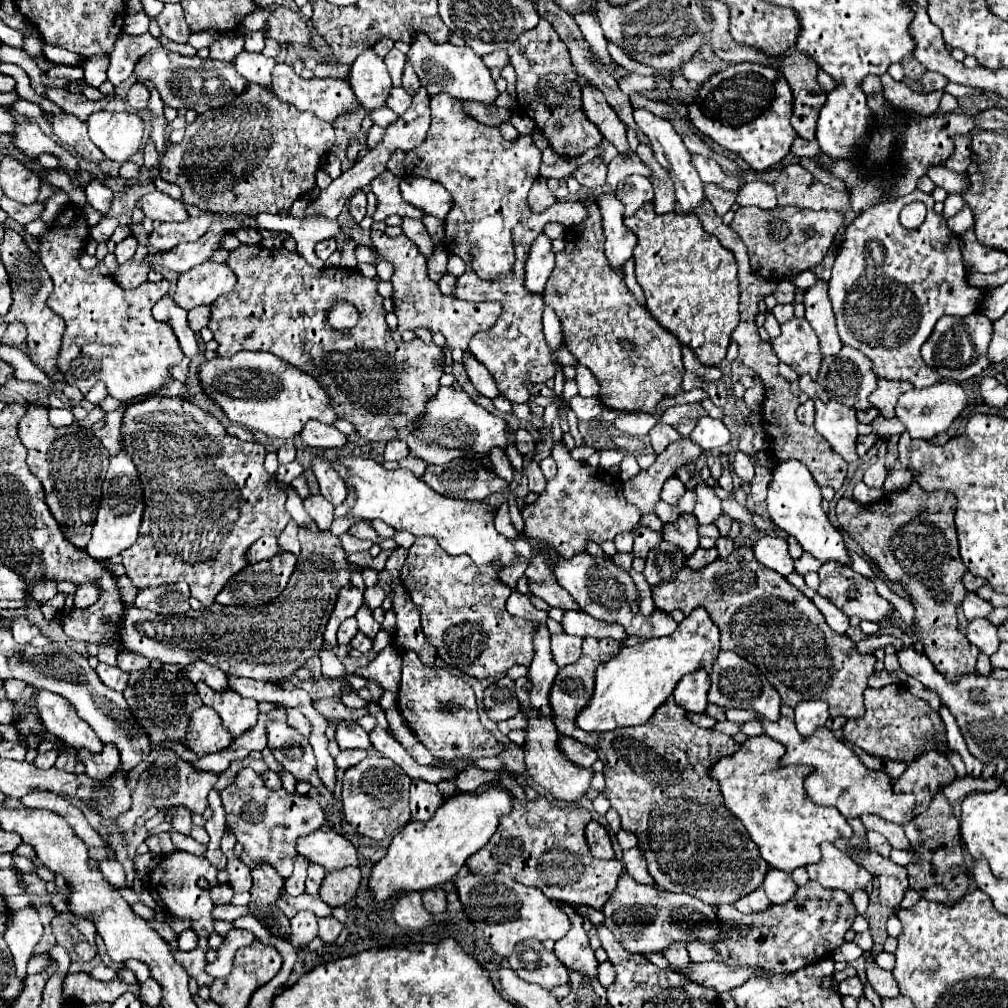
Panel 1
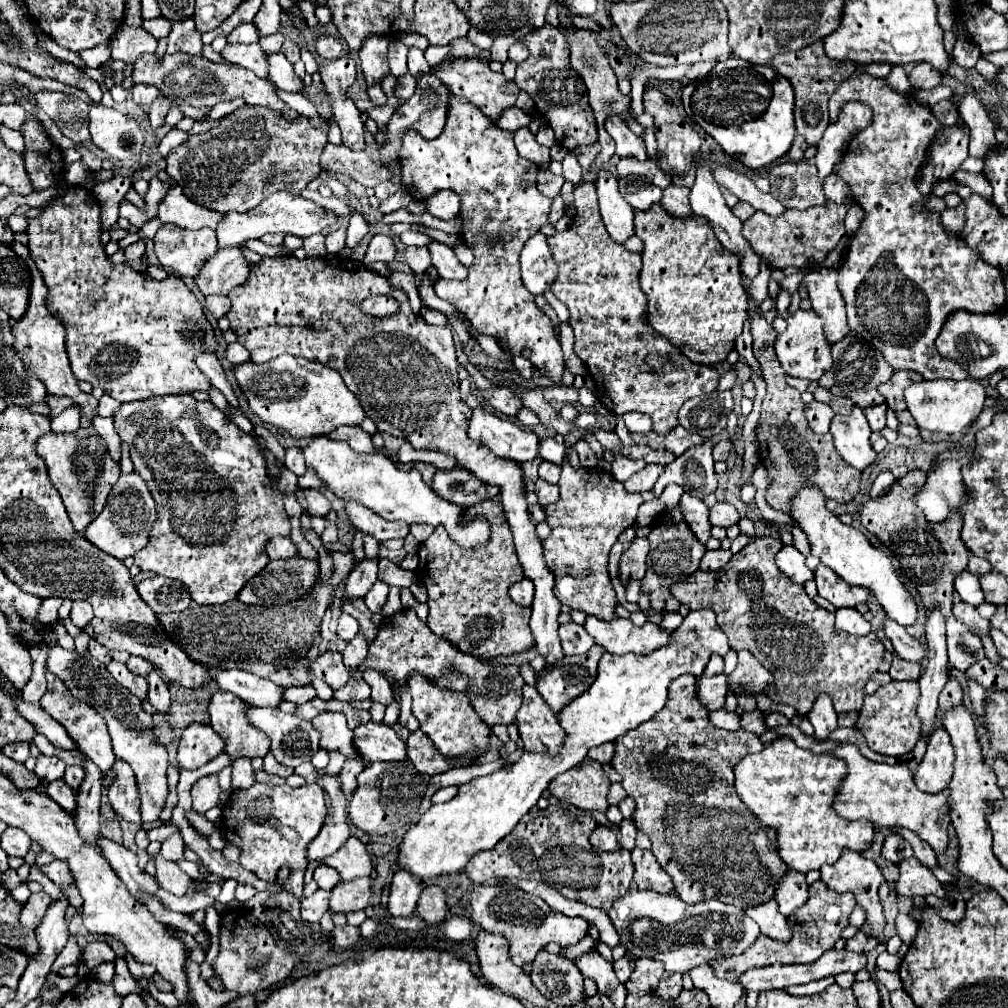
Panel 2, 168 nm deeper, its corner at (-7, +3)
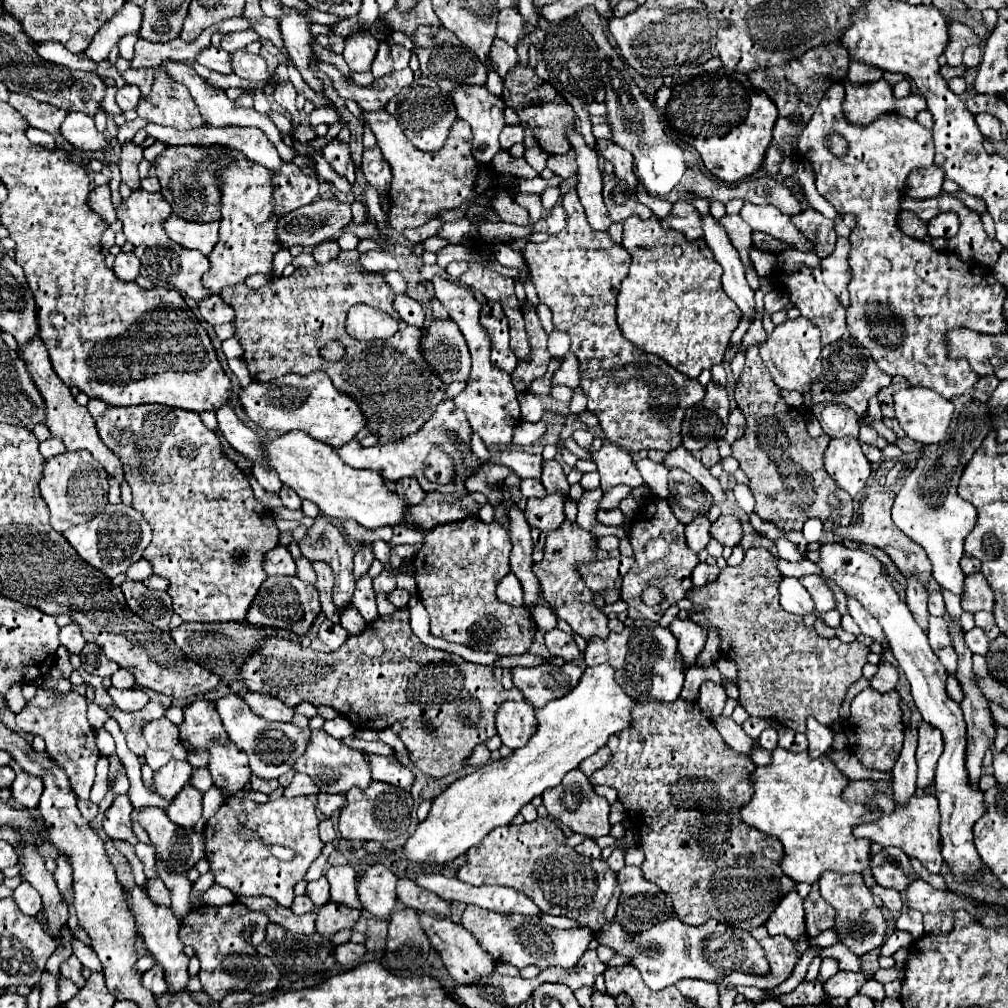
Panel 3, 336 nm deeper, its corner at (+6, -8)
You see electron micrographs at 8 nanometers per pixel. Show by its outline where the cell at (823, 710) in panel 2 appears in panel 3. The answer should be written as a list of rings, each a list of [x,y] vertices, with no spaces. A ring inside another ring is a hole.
[[[807,718],[807,740],[809,740],[809,756],[819,758],[825,754],[825,750],[831,748],[833,732],[829,726],[819,724],[815,718]]]

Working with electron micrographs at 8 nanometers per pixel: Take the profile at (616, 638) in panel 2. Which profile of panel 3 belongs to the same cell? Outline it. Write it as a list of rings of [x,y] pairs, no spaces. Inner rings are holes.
[[[637,626],[625,628],[623,632],[615,634],[611,632],[605,640],[591,638],[587,640],[585,648],[585,664],[587,666],[599,666],[599,664],[611,664],[617,670],[617,680],[623,686],[623,690],[643,700],[677,700],[681,686],[683,686],[683,666],[679,662],[677,642],[675,636],[661,626],[655,626],[655,630],[645,628],[645,632]]]

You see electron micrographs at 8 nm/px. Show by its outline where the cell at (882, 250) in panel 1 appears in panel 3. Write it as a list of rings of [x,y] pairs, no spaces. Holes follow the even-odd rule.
[[[841,82],[833,84],[827,88],[825,96],[821,98],[819,102],[819,108],[815,110],[813,118],[809,120],[809,124],[801,130],[799,138],[797,138],[797,150],[799,150],[799,156],[803,156],[805,160],[809,160],[815,168],[815,184],[817,184],[817,190],[819,194],[829,200],[837,212],[849,212],[855,216],[857,220],[857,226],[855,230],[851,232],[849,236],[849,242],[851,242],[851,252],[849,252],[849,266],[851,266],[851,282],[847,286],[849,290],[849,298],[851,298],[851,306],[847,306],[847,330],[851,334],[851,338],[855,338],[863,348],[867,348],[875,360],[875,364],[889,376],[903,376],[909,380],[911,386],[925,386],[925,388],[931,388],[935,392],[939,392],[941,396],[945,398],[953,398],[953,396],[959,396],[963,392],[967,392],[977,380],[979,376],[967,366],[967,360],[949,360],[947,358],[947,350],[945,350],[945,332],[947,330],[953,330],[953,328],[971,328],[971,330],[977,330],[977,332],[985,332],[985,334],[1001,334],[1005,332],[1007,328],[1007,322],[1005,322],[1005,316],[1003,316],[1003,300],[1007,298],[1007,288],[995,278],[995,274],[989,270],[989,268],[975,268],[963,260],[959,260],[955,254],[945,254],[945,250],[933,250],[927,242],[923,240],[915,240],[907,234],[903,234],[897,226],[897,214],[899,214],[899,206],[901,206],[901,198],[903,198],[903,188],[905,188],[905,180],[907,180],[907,174],[915,168],[928,168],[934,163],[935,147],[933,142],[932,131],[923,128],[917,120],[911,120],[911,118],[905,118],[901,114],[895,114],[895,112],[887,112],[887,114],[881,114],[879,118],[875,118],[875,122],[867,124],[867,126],[859,126],[859,124],[853,124],[845,118],[843,110],[841,110],[841,104],[843,104],[843,98],[845,98],[845,86]],[[835,132],[835,134],[841,134],[847,144],[849,144],[849,152],[841,158],[837,158],[829,148],[827,148],[827,136]]]

